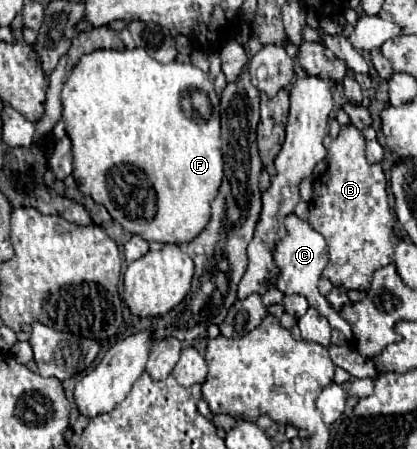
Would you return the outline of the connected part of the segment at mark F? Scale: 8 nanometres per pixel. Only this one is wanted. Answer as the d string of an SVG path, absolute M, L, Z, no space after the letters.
M142 48L96 50L82 56L68 76L62 106L80 190L106 206L124 230L148 242L188 244L206 228L210 204L224 178L224 158L220 150L220 98L200 68L176 60L160 64Z

